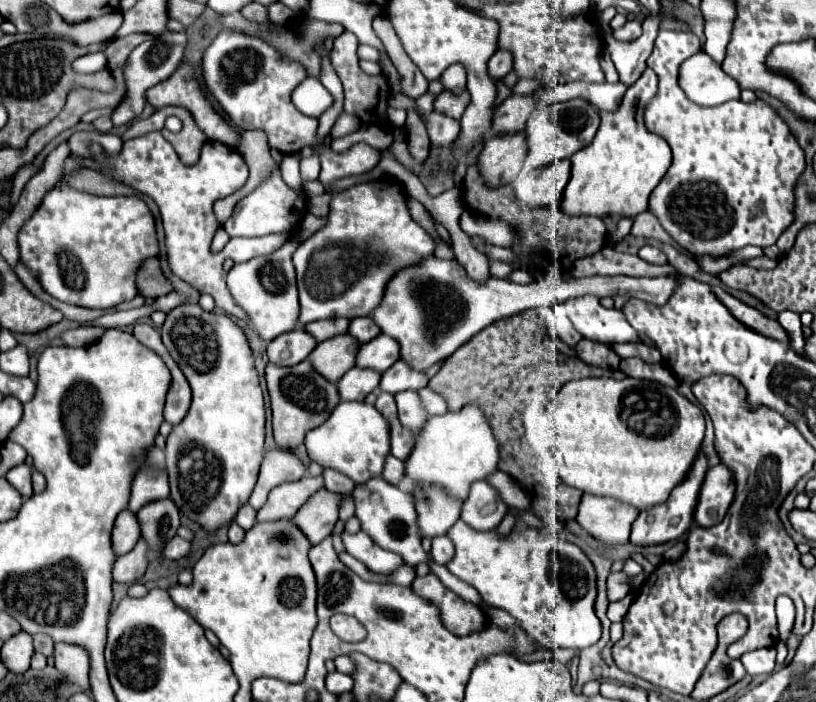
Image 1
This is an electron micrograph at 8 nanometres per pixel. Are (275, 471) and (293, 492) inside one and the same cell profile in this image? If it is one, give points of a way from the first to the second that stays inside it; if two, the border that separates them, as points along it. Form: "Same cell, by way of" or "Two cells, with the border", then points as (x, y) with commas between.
Two cells, with the border (257, 511), (265, 505), (271, 490), (284, 483), (297, 482), (297, 480), (301, 480), (302, 477), (308, 474)

